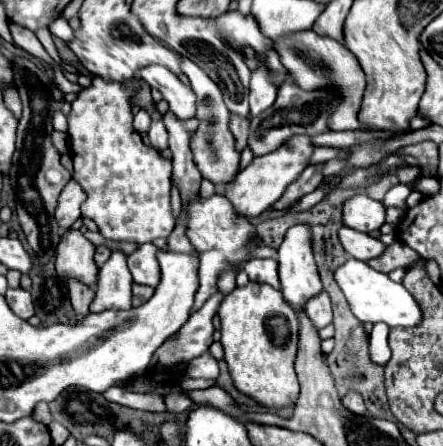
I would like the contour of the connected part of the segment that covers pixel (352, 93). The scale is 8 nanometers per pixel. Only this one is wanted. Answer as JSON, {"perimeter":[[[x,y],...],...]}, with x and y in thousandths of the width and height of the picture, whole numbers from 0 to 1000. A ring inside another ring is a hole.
{"perimeter":[[[695,65],[695,70],[677,70],[677,74],[664,74],[664,78],[641,83],[641,87],[623,87],[623,114],[628,114],[632,137],[646,150],[646,159],[655,159],[664,168],[668,186],[682,200],[722,200],[722,195],[745,195],[745,191],[763,195],[763,204],[772,213],[772,231],[749,253],[749,262],[740,271],[740,285],[749,294],[813,289],[817,285],[808,276],[804,258],[813,244],[826,182],[822,182],[822,159],[808,146],[808,132],[781,105],[772,105],[754,87],[718,83],[709,70]]]}

